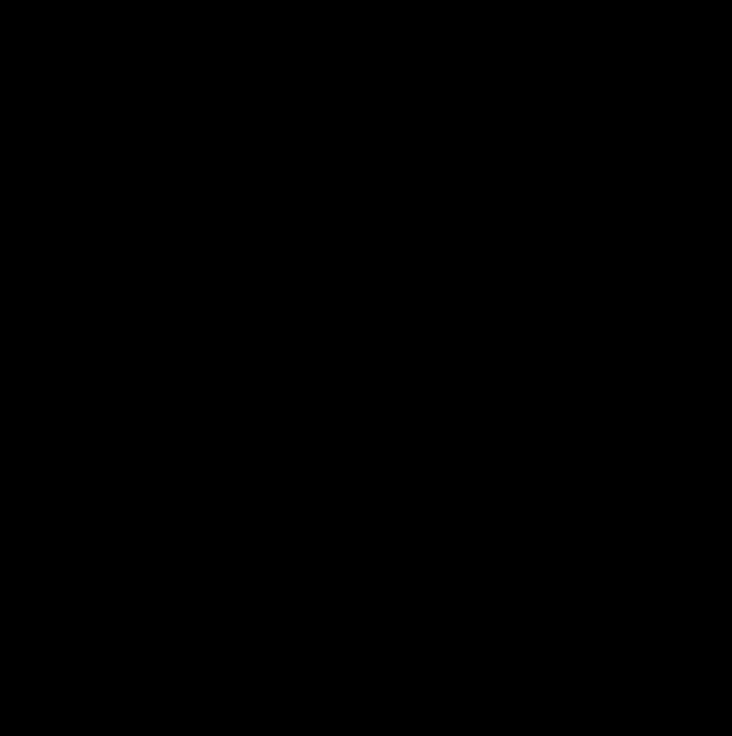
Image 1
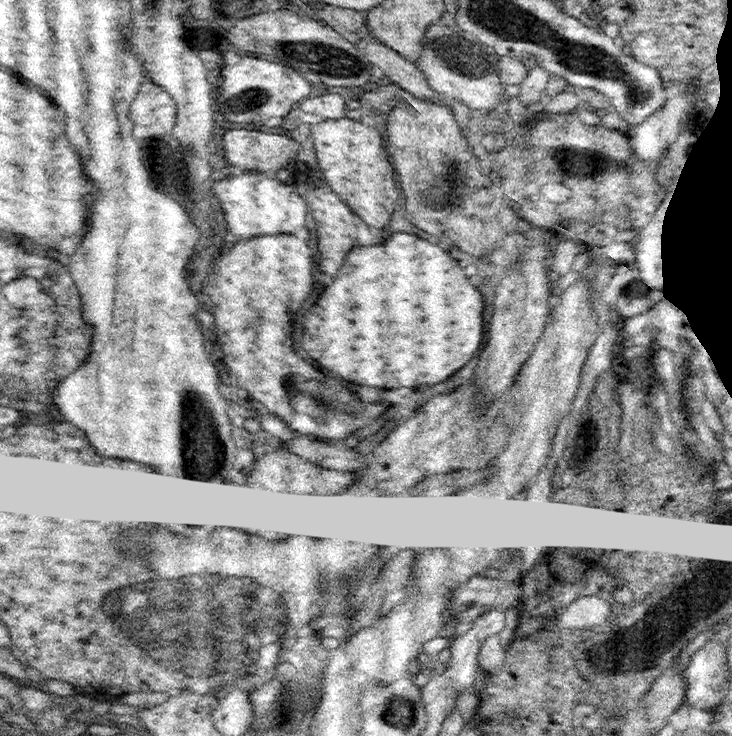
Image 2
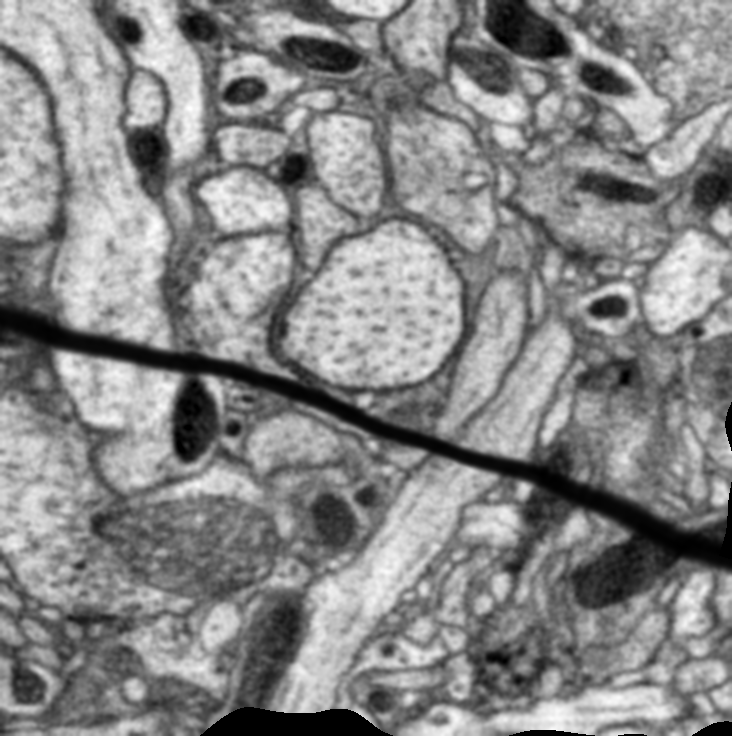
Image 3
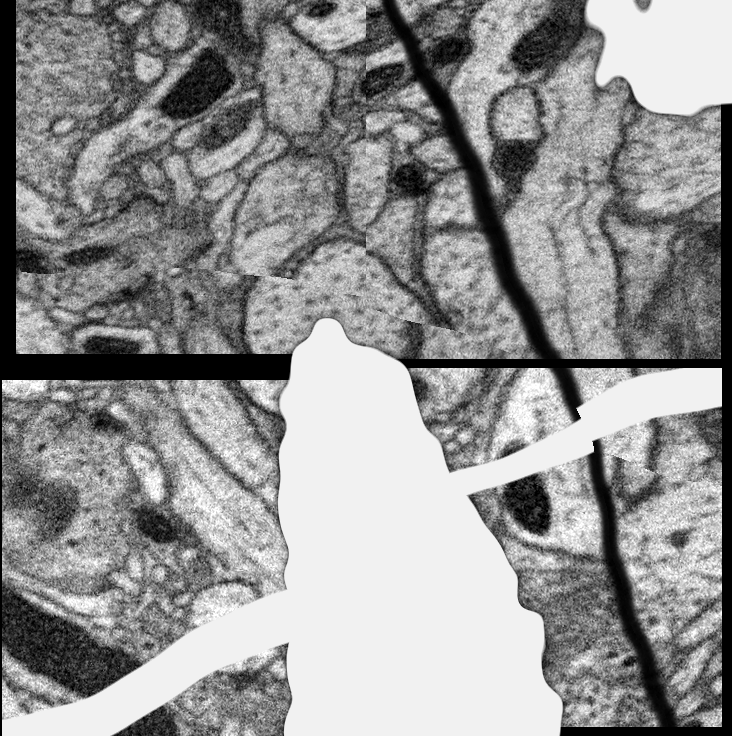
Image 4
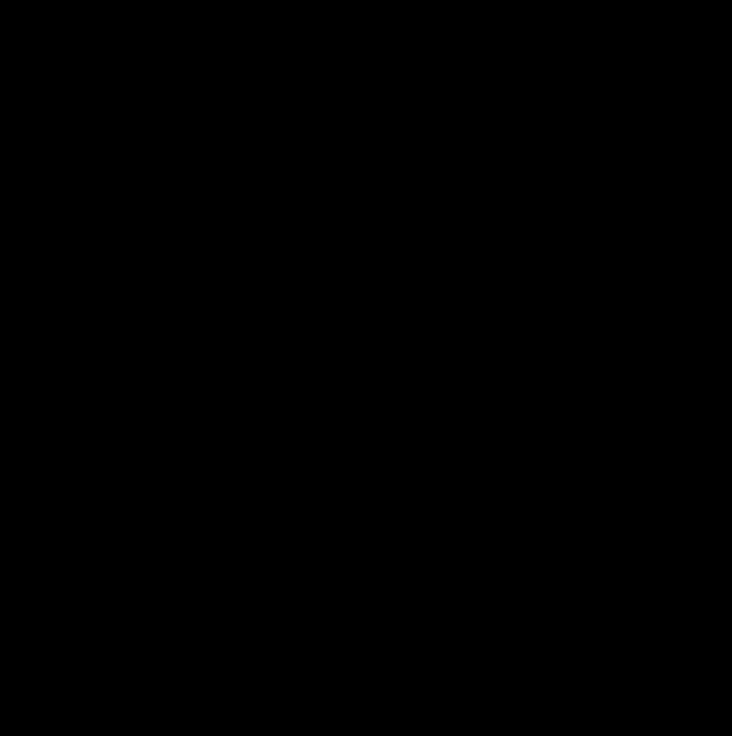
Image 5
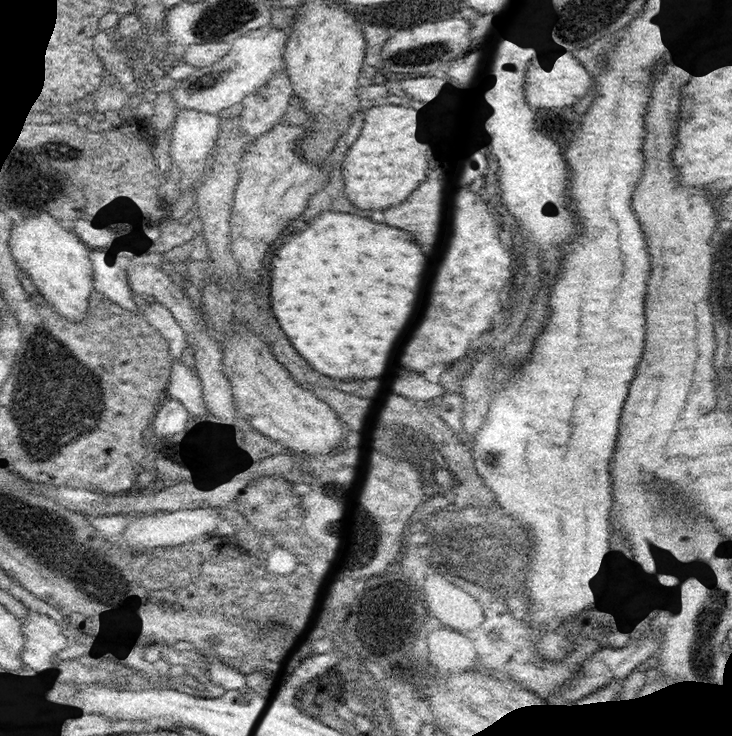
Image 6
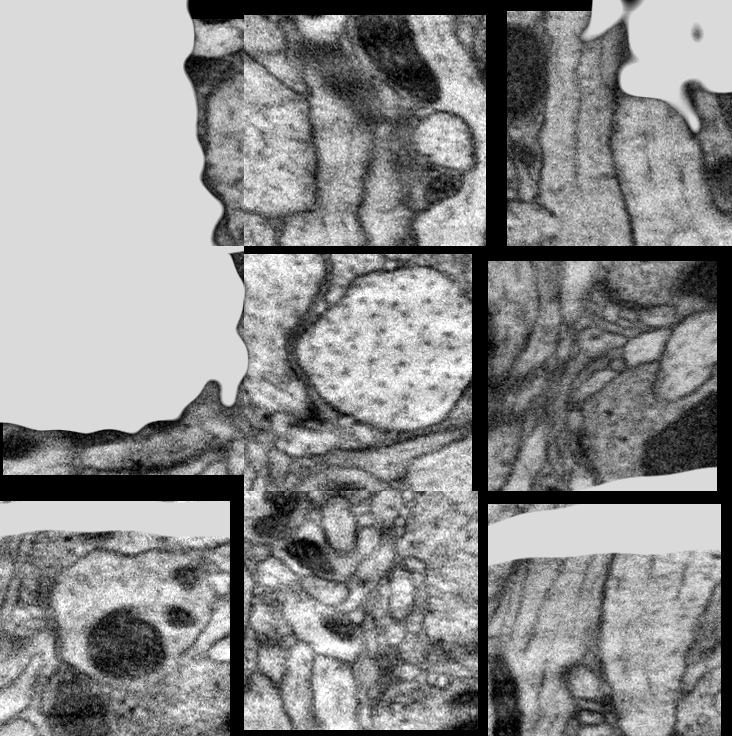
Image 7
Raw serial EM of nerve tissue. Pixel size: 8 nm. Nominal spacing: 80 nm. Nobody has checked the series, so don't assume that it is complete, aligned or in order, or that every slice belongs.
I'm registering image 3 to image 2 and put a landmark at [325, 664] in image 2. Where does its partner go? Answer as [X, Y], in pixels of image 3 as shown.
[317, 589]

